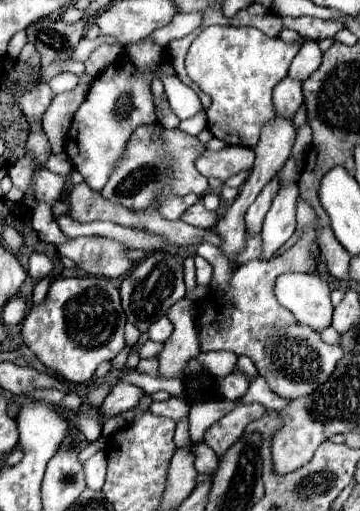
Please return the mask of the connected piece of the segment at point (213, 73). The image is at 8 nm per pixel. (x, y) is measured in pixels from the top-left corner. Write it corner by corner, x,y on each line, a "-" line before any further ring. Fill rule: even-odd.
213,25
199,33
189,47
185,69
191,81
195,81
199,89
213,99
207,109
207,129
213,137
237,147
257,145
261,125
273,117
271,91
277,81
287,75
287,67
305,41
309,39
301,37
295,43
285,43
279,37
265,37
265,33
253,27

